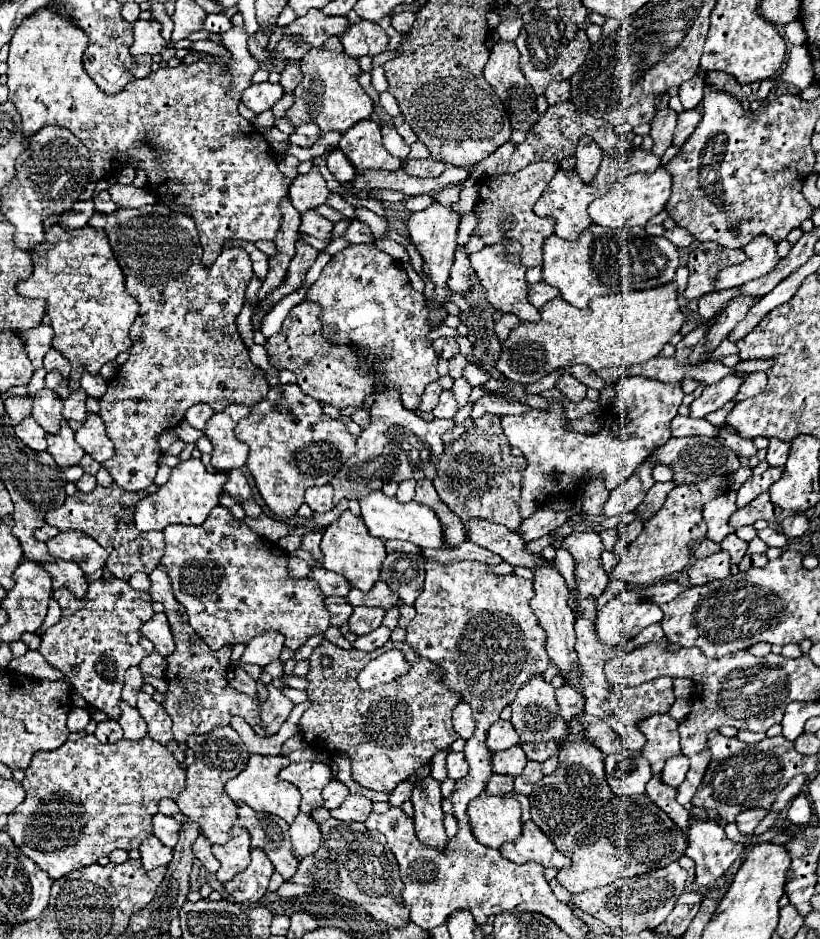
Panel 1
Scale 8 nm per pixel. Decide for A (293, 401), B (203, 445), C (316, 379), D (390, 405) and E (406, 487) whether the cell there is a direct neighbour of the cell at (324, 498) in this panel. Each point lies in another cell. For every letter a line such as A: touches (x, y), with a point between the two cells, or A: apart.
A: touches (311, 486)
B: apart
C: apart
D: touches (333, 493)
E: apart

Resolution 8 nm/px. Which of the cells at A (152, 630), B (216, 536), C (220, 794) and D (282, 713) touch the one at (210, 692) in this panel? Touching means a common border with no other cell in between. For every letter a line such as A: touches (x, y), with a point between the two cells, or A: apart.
A: touches (171, 633)
B: touches (187, 614)
C: touches (204, 733)
D: touches (259, 712)

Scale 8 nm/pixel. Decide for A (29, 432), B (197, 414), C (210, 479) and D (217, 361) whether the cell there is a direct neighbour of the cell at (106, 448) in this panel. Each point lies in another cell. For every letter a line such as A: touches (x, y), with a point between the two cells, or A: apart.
A: apart
B: apart
C: apart
D: touches (109, 438)

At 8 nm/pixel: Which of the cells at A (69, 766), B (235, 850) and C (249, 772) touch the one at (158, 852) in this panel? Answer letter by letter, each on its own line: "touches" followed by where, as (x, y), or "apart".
A: touches (144, 839)
B: apart
C: apart

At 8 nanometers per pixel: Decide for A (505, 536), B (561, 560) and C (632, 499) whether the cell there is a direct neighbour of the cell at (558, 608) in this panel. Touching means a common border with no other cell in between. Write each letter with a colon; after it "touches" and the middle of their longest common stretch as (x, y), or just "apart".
A: touches (538, 565)
B: touches (562, 576)
C: apart

